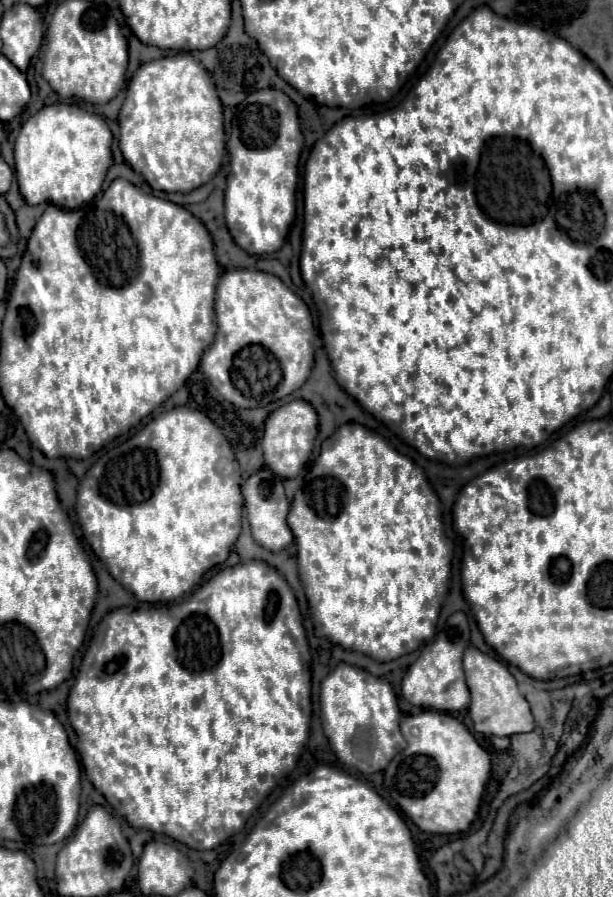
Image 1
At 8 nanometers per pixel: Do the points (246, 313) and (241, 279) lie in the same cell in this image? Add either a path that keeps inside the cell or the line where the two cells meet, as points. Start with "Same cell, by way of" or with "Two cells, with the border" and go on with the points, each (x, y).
Same cell, by way of (232, 297)

